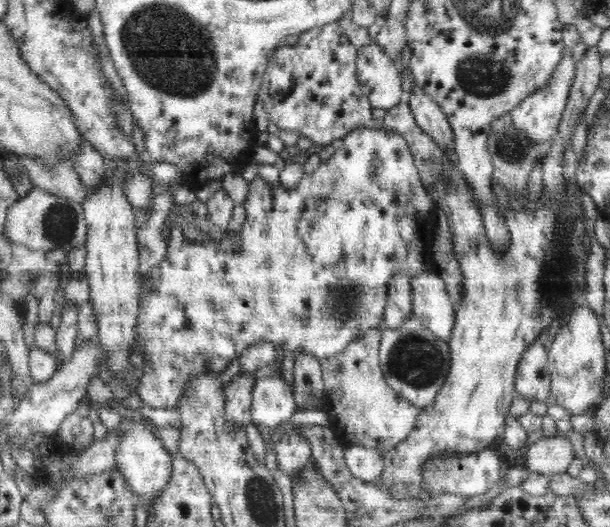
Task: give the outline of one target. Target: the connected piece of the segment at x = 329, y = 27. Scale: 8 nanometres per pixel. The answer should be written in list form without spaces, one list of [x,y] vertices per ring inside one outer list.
[[[338,20],[300,32],[296,45],[278,46],[257,91],[269,119],[320,146],[337,143],[356,128],[382,130],[384,120],[372,116],[372,104],[358,83],[357,55],[358,48],[344,35]]]

